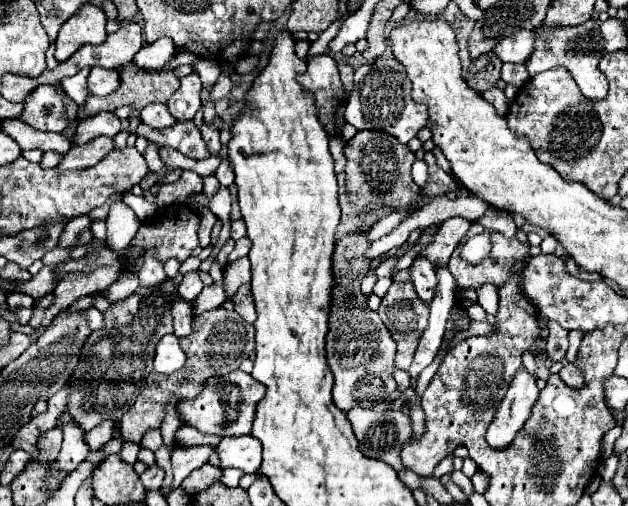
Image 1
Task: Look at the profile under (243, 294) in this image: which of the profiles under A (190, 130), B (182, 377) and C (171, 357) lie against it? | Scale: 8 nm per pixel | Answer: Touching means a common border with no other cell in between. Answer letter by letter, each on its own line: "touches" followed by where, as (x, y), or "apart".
A: apart
B: touches (242, 317)
C: apart

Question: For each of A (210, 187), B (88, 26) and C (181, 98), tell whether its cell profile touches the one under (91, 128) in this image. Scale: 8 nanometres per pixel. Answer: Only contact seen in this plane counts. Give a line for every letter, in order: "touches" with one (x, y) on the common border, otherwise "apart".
A: apart
B: apart
C: apart

